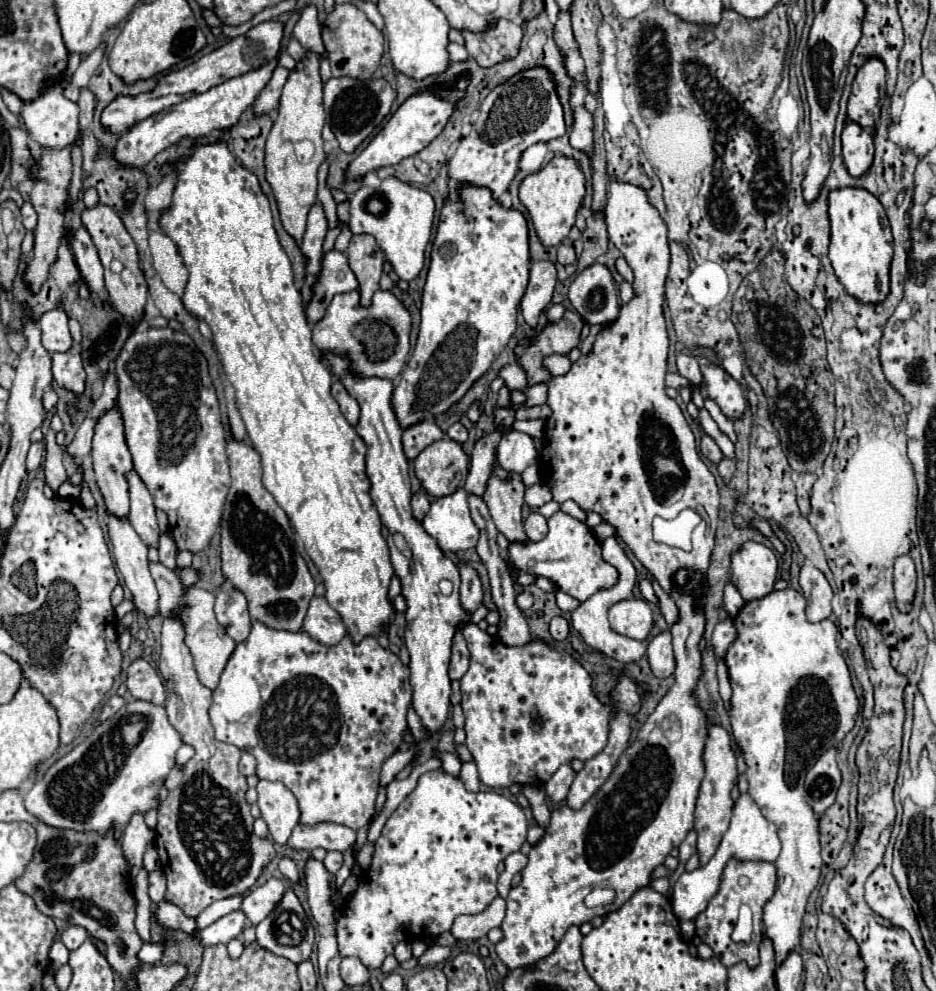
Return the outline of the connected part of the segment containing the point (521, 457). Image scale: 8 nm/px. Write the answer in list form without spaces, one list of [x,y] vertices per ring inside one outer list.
[[[511,429],[507,435],[501,437],[497,445],[497,461],[505,471],[523,473],[529,465],[537,463],[539,453],[535,443],[529,435]]]

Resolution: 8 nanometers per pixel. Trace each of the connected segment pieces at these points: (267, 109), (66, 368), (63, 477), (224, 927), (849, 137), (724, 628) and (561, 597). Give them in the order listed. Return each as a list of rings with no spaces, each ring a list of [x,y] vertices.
[[[277,67],[273,71],[271,81],[267,83],[267,87],[261,91],[261,95],[257,97],[257,101],[251,107],[251,111],[257,117],[261,117],[261,115],[273,115],[277,111],[277,101],[281,99],[281,89],[283,89],[287,77],[289,77],[289,71],[285,67]]]
[[[77,343],[65,353],[53,353],[53,379],[59,387],[77,393],[77,397],[85,393],[85,369]]]
[[[55,431],[45,433],[45,445],[47,445],[47,457],[45,457],[45,481],[47,485],[57,493],[57,489],[67,481],[67,473],[61,463],[63,447],[55,443]]]
[[[239,909],[239,911],[233,911],[225,917],[221,917],[207,929],[195,931],[195,935],[201,937],[201,945],[209,947],[209,945],[217,945],[217,943],[229,943],[231,939],[235,939],[243,933],[243,927],[245,927],[245,913],[241,913],[241,909]]]
[[[853,121],[843,129],[843,159],[853,177],[863,175],[873,163],[873,137]]]
[[[721,621],[715,625],[715,631],[713,631],[713,637],[711,637],[711,645],[713,645],[713,653],[723,659],[729,645],[733,643],[735,639],[735,627],[733,627],[733,621]]]
[[[557,591],[557,605],[559,605],[561,611],[573,611],[573,609],[579,605],[579,601],[573,599],[573,597],[569,597],[569,595],[563,593],[563,591]]]

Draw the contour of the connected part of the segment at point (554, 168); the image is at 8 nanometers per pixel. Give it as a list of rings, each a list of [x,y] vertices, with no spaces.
[[[555,155],[541,171],[531,173],[519,185],[519,199],[527,207],[535,231],[545,247],[555,247],[567,239],[571,227],[575,225],[575,215],[583,205],[585,197],[585,177],[579,161],[565,155]]]

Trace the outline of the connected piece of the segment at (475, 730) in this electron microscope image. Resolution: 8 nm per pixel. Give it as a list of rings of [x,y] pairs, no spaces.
[[[475,623],[465,625],[463,637],[471,653],[469,671],[461,679],[461,707],[467,715],[465,745],[479,769],[479,779],[487,787],[511,787],[513,783],[545,785],[563,763],[571,763],[573,759],[587,761],[605,747],[613,709],[595,699],[589,673],[571,655],[561,655],[561,651],[551,649],[543,641],[531,641],[525,647],[507,647],[499,637],[491,637]]]

